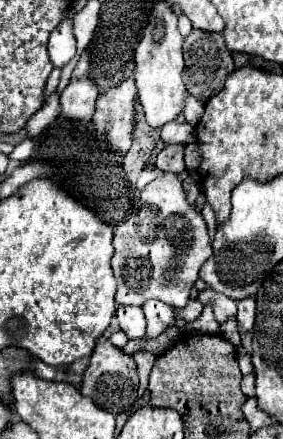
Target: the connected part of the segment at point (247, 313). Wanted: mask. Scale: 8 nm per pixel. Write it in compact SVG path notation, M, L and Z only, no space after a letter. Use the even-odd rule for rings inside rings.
M246 297L246 299L240 299L238 301L238 325L244 329L244 331L250 331L252 325L254 325L254 317L256 317L256 299L254 297Z

